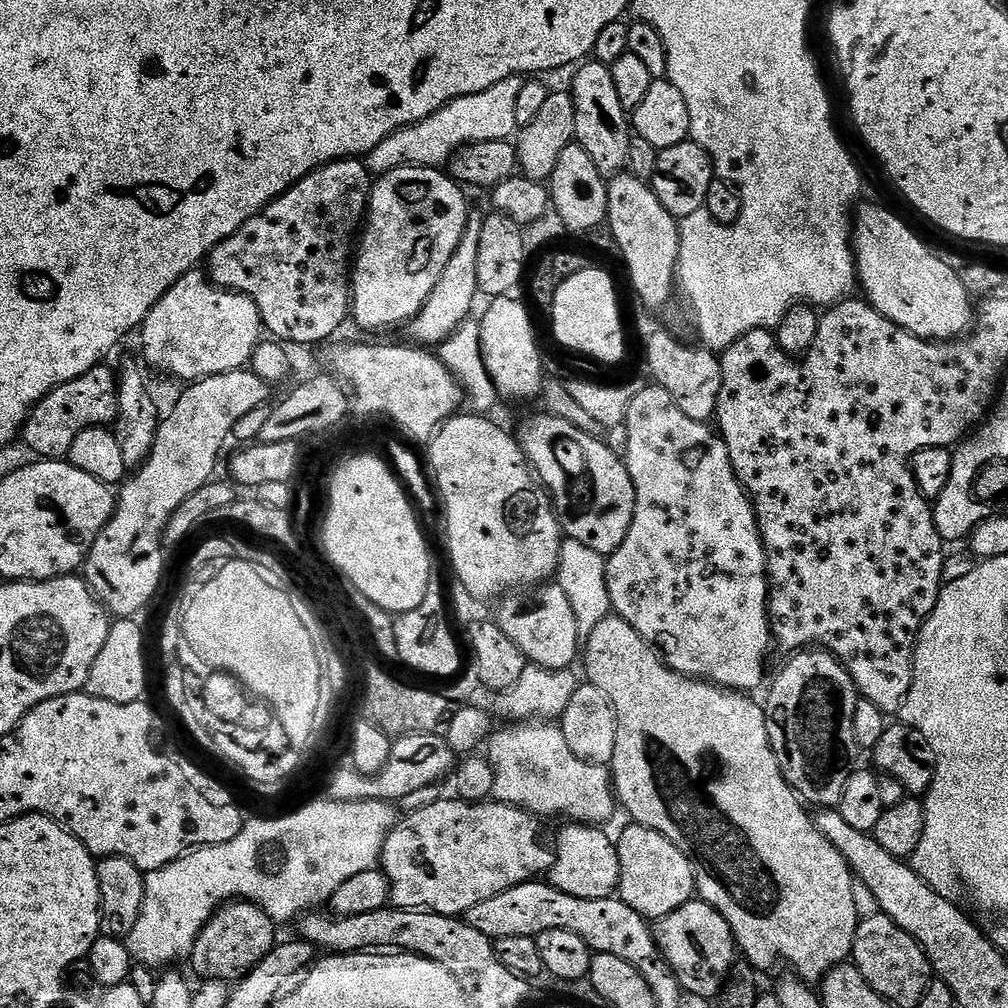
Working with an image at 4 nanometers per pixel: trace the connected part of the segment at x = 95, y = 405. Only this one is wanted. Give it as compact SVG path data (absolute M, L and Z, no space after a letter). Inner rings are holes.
M108 366L91 368L86 374L58 386L28 413L28 420L22 429L22 440L28 443L30 451L37 452L37 457L45 460L65 459L70 446L74 446L74 438L78 438L82 430L108 426L115 421L118 410L118 376L115 371L111 372L104 367Z

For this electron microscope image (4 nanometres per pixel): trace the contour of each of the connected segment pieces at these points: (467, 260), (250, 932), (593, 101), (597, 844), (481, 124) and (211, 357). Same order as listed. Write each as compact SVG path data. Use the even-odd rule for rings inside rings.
M472 214L468 217L468 225L464 228L462 238L458 242L458 250L450 258L446 270L442 270L442 278L438 278L438 286L430 290L430 298L418 310L414 319L406 325L407 339L416 346L439 346L444 340L454 334L464 321L473 315L472 307L480 296L478 286L478 238L482 234L484 216ZM433 344L433 345L432 345Z
M236 900L220 907L202 926L202 932L194 942L190 965L204 980L241 980L247 972L278 943L277 921L271 920L257 904Z
M594 58L581 63L572 76L570 93L574 102L575 143L590 154L598 174L605 178L619 176L627 169L628 151L630 150L630 116L618 98L614 87L614 74L611 67L598 63Z
M568 822L554 840L556 857L546 873L547 883L554 885L562 894L574 894L574 898L613 899L620 886L620 867L616 840L608 837L603 827L587 822Z
M511 76L490 86L490 90L482 90L482 94L459 96L454 102L442 106L442 110L430 114L430 118L422 122L399 128L373 152L368 153L366 167L369 173L379 178L388 172L409 166L418 168L444 166L447 165L452 155L466 144L507 140L515 137L518 125L514 118L514 106L518 102L518 94L522 90L524 81L524 76Z
M203 271L188 272L150 310L144 320L144 356L156 368L164 372L173 372L183 382L205 380L218 374L241 371L251 361L257 344L262 339L262 325L258 306L249 296L232 292L229 288L220 288L212 283Z

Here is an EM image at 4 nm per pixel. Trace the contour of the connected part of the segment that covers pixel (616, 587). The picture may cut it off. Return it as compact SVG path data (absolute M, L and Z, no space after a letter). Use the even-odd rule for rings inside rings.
M655 386L641 387L640 393L630 402L628 416L623 424L630 434L630 446L626 463L628 473L634 482L634 494L636 505L634 506L634 522L626 534L626 542L618 546L612 555L607 557L606 566L606 590L609 591L612 612L622 617L642 638L651 644L660 653L663 661L668 667L673 668L678 674L691 676L693 680L706 680L709 684L718 684L722 688L730 688L734 692L745 694L755 693L755 688L764 680L764 659L768 656L768 647L773 647L774 637L768 611L768 555L764 553L764 543L760 537L760 527L756 521L756 511L752 505L744 487L738 482L734 474L734 466L730 462L728 447L724 444L724 437L708 429L709 425L703 420L689 418L682 414L666 394L666 390Z

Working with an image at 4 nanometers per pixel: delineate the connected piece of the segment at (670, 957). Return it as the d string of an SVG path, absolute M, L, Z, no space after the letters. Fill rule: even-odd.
M693 898L678 910L655 921L654 935L660 953L678 978L681 989L689 996L715 1001L725 989L738 960L736 939L722 914L704 900Z

